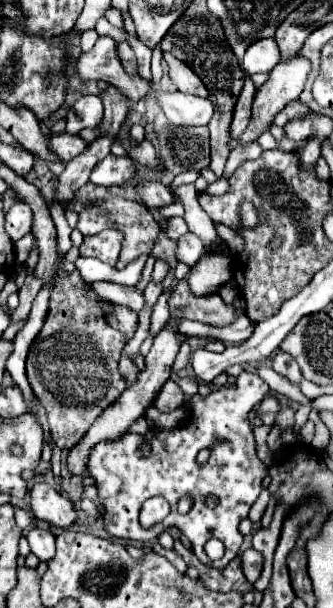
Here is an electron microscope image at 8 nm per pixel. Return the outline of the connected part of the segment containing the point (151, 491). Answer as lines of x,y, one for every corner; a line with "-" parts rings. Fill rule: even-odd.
242,372
236,380
236,384
232,386
222,386
216,388
210,396
186,396
186,406
188,406
188,418
172,428
150,428
146,432
146,436
140,434
132,434
128,432
126,436
120,436
118,440
106,440
106,442
98,442
96,446
92,446
90,458
88,458
88,474
96,480
96,488
98,488
98,502
102,506
102,520
104,520
104,528
110,536
114,538
122,538
122,540
136,540
136,542
156,542
156,538
168,528
168,524
174,524
180,528
180,532
192,542
192,550
194,554
208,566
224,570
228,566
228,562
232,562
238,554
240,554
240,546
244,542
244,536
238,530
238,524
248,516
250,506
254,504
254,500
258,498
260,490
262,490
262,480
266,478
266,464
258,458
256,454
256,440
252,434
252,426
250,426
250,410
256,408
268,394
268,384
252,372
-
142,440
148,440
152,446
152,454
148,458
138,454
138,444
-
208,448
210,450
210,460
206,462
206,466
198,466
196,464
196,454
200,450
-
152,496
164,496
170,502
170,514
164,522
160,522
158,526
152,526
150,530
144,530
138,522
138,512
140,506
152,498
-
190,496
192,498
192,508
188,514
180,514
178,512
178,500
-
206,496
216,496
220,500
220,504
216,508
206,508
204,506
204,498
-
210,538
218,538
224,542
226,554
220,560
210,560
204,552
204,544

